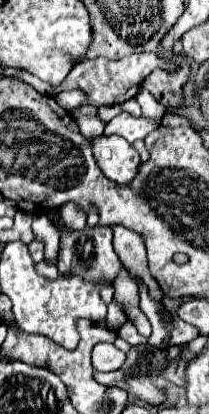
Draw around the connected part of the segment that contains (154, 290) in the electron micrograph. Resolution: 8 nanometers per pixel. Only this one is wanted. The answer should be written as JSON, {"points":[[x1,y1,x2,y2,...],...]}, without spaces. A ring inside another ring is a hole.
{"points":[[113,226,113,234,115,234,115,252,121,258,121,262,131,270,133,278,141,276,143,282,149,286,151,294,157,300,161,300,161,288,155,284,155,280,151,278,151,274,147,270,143,238,137,236,137,232,121,228,121,226]]}

